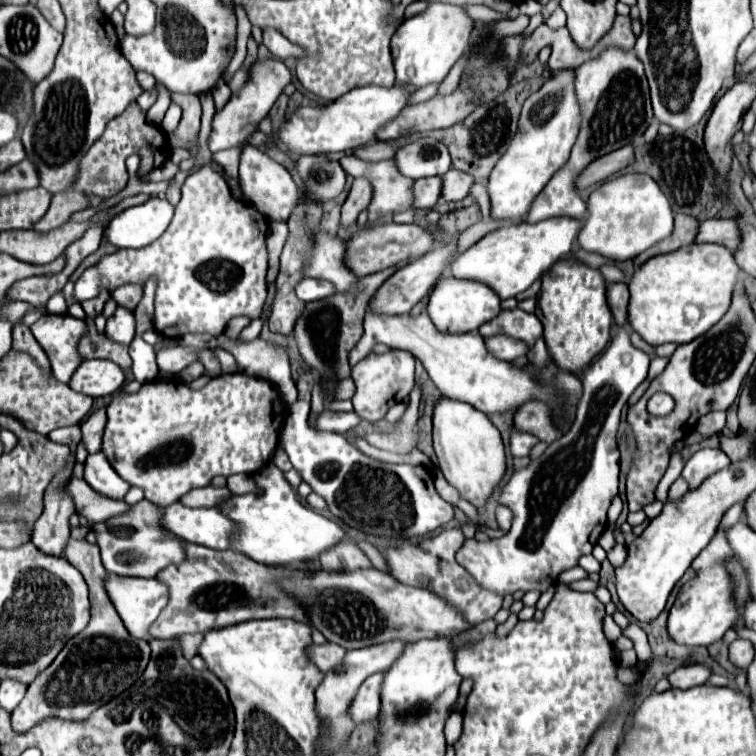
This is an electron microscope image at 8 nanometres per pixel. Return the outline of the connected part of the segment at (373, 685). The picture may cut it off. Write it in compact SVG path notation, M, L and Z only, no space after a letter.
M374 674L362 682L348 712L352 722L364 724L372 722L380 710L380 684L384 674Z

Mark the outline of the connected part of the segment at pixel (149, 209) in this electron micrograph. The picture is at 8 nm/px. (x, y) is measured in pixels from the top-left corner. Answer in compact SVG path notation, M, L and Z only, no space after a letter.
M152 196L140 206L116 214L104 230L104 240L116 248L144 248L170 226L174 206L164 196Z

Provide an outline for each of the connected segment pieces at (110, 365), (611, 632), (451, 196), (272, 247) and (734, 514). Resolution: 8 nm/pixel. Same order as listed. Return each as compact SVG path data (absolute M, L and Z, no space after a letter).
M86 360L70 380L70 388L92 398L110 396L124 386L124 370L112 360Z
M604 616L604 634L610 642L614 642L620 636L620 626L616 626L616 622L612 620L612 616Z
M448 170L444 176L444 192L442 192L442 200L446 202L456 202L456 200L464 200L470 194L472 184L476 182L470 174L464 174L460 170Z
M272 222L270 224L268 238L266 238L266 248L268 248L268 284L276 280L278 274L278 258L282 252L282 246L288 236L288 226L286 222Z
M740 502L740 504L734 504L732 508L728 508L728 512L724 514L724 518L722 518L722 524L720 526L732 526L734 522L738 522L740 518L744 516L744 504Z

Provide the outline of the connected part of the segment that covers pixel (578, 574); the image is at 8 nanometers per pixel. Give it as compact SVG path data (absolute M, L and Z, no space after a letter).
M577 565L571 569L562 572L559 575L557 582L570 584L572 582L579 581L585 578L588 578L588 573L583 568Z

